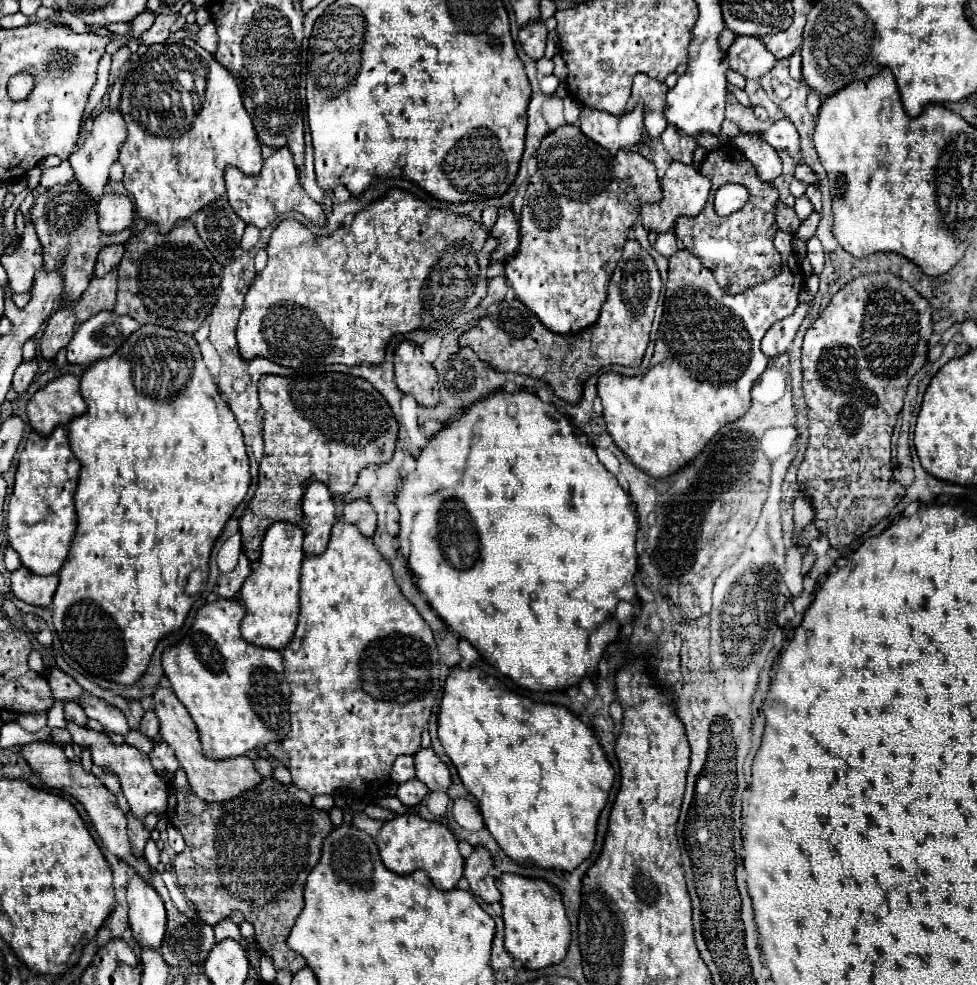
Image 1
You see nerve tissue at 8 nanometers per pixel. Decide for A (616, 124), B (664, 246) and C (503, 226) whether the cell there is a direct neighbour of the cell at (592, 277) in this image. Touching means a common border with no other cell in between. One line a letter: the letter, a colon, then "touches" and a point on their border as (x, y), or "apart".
A: touches (595, 142)
B: apart
C: touches (518, 241)

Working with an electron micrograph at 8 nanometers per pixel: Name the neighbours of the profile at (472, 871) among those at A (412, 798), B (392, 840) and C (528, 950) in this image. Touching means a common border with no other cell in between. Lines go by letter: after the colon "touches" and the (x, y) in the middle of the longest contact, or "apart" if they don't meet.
A: apart
B: touches (463, 866)
C: touches (497, 888)

